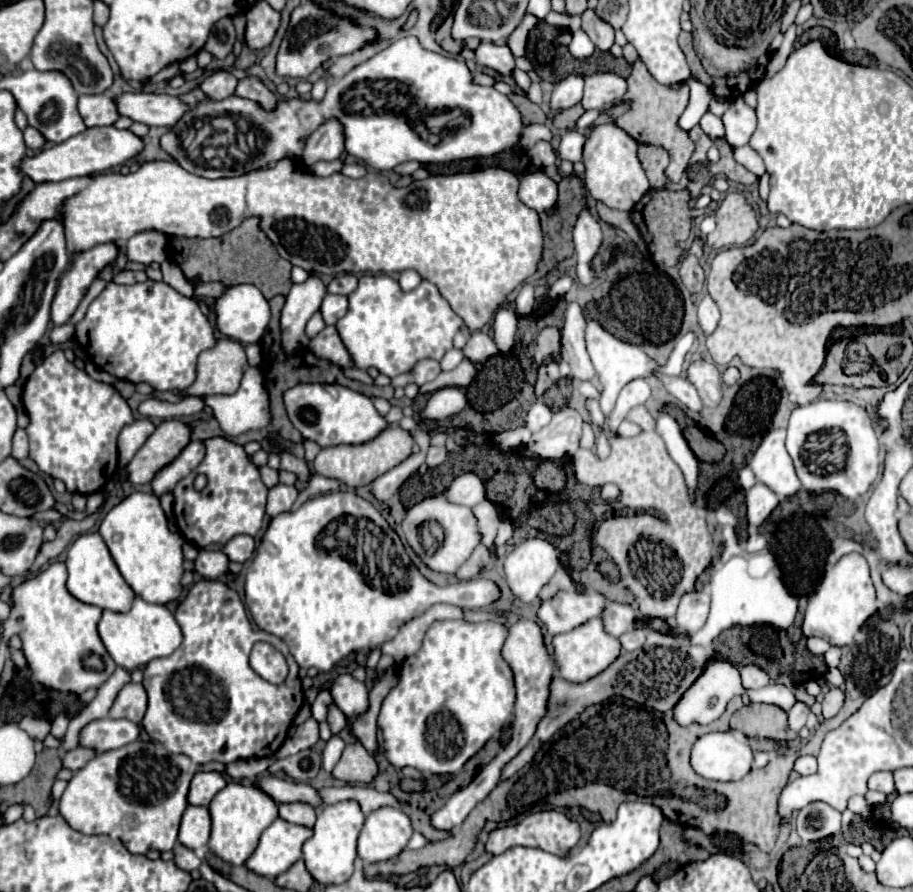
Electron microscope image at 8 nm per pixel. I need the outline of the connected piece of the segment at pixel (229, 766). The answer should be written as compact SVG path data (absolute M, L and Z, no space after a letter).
M264 757L264 759L238 759L232 763L226 763L226 775L232 779L246 779L246 781L254 781L260 773L264 773L270 765L270 761L274 761L274 757Z

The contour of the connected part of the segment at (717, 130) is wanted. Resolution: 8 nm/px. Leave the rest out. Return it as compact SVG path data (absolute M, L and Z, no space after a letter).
M708 111L708 113L701 118L700 125L702 125L702 129L704 129L704 131L710 135L711 139L724 139L725 130L722 120L710 113L710 111Z

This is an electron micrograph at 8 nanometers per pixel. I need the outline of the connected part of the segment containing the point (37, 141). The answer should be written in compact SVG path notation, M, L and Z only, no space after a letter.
M34 127L24 129L24 141L26 141L26 147L30 149L40 149L46 143L46 139Z

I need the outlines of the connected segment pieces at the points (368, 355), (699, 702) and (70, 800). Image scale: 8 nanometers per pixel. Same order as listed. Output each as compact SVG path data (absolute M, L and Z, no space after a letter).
M362 275L348 301L348 313L336 323L336 329L354 357L354 365L358 369L376 367L388 377L410 371L414 363L426 357L440 361L452 349L454 335L464 327L464 321L430 281L422 281L412 291L402 291L390 275Z
M714 657L708 659L700 677L688 687L688 691L680 697L680 701L674 705L674 721L678 725L690 725L690 723L700 723L700 725L708 725L712 721L716 721L726 705L730 703L732 697L746 693L746 689L742 687L742 679L740 679L740 671L738 665L734 665L732 661L728 661L726 657Z
M134 741L110 753L90 759L74 777L60 799L60 815L64 821L84 835L114 835L122 839L126 849L134 855L144 855L150 849L172 851L184 809L188 807L188 787L198 771L198 765L186 755L174 755L156 741Z

